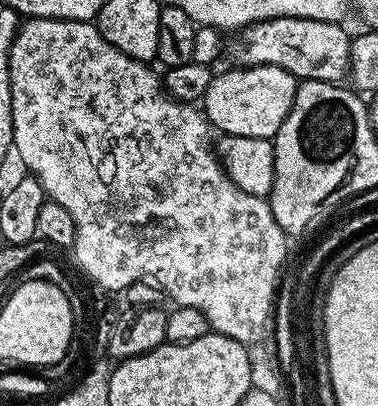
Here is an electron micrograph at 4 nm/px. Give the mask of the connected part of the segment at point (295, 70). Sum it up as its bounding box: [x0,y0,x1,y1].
[226,18,352,83]

